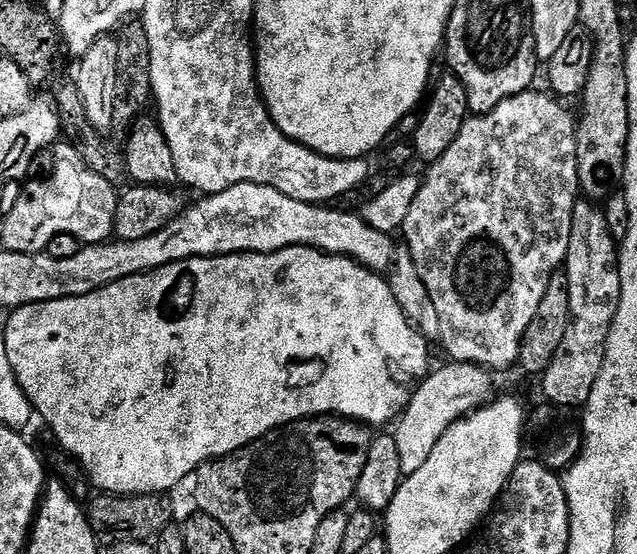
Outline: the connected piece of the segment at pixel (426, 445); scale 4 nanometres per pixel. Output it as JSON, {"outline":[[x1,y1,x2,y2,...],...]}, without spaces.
{"outline":[[450,361,438,370,431,370,417,384,411,401,397,422,397,429,394,429,401,476,407,477,422,469,423,462,430,457,431,450,441,440,442,433,446,433,450,424,456,423,491,400,489,376,491,377,491,374,485,368,476,367,472,363]]}

